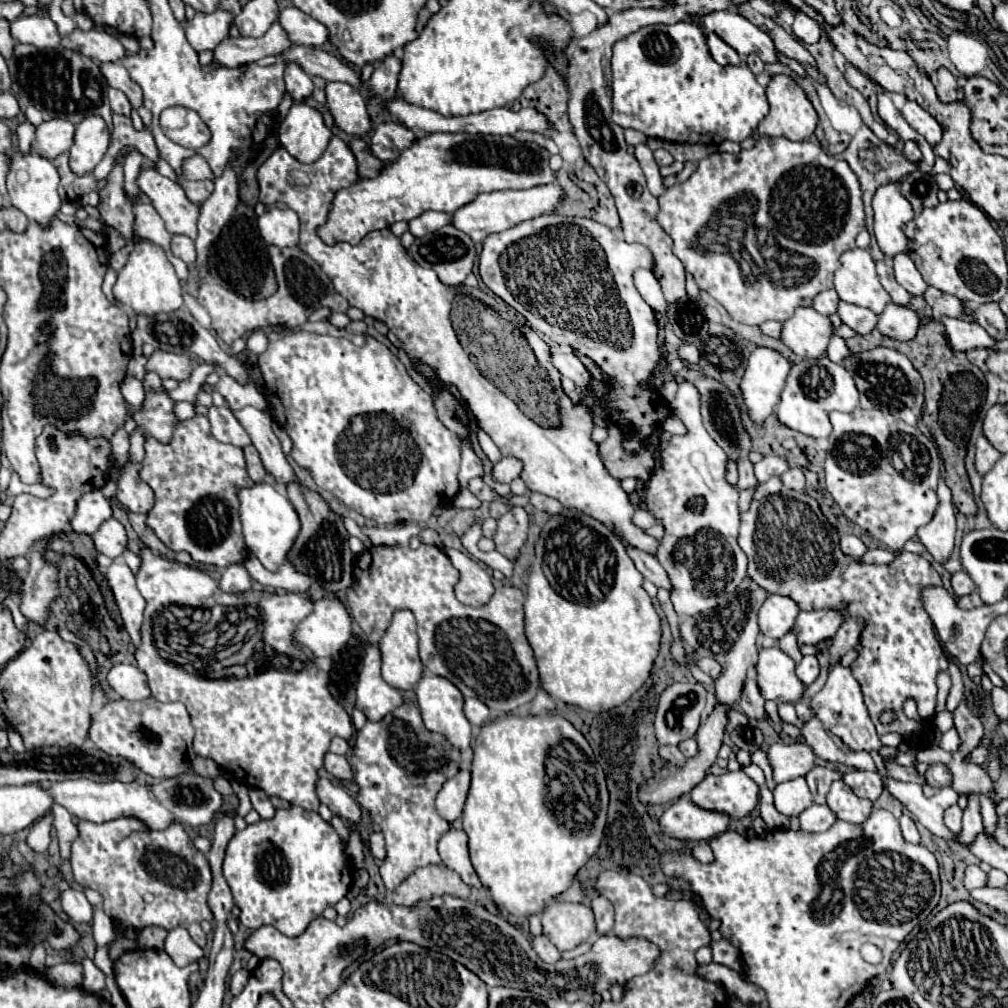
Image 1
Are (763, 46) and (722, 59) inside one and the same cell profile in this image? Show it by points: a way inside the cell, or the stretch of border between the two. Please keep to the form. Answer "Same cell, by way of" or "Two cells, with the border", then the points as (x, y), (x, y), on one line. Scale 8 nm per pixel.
Two cells, with the border (706, 32), (716, 33), (727, 45), (735, 49), (740, 58), (743, 59)

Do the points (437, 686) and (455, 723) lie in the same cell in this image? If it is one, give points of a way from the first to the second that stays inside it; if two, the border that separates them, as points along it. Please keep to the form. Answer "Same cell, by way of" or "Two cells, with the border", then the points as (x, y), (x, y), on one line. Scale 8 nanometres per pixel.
Same cell, by way of (457, 718)

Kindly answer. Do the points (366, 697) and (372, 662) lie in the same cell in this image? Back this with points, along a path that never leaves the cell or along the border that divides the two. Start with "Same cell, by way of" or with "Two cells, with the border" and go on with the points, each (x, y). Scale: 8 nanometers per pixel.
Same cell, by way of (367, 680)

